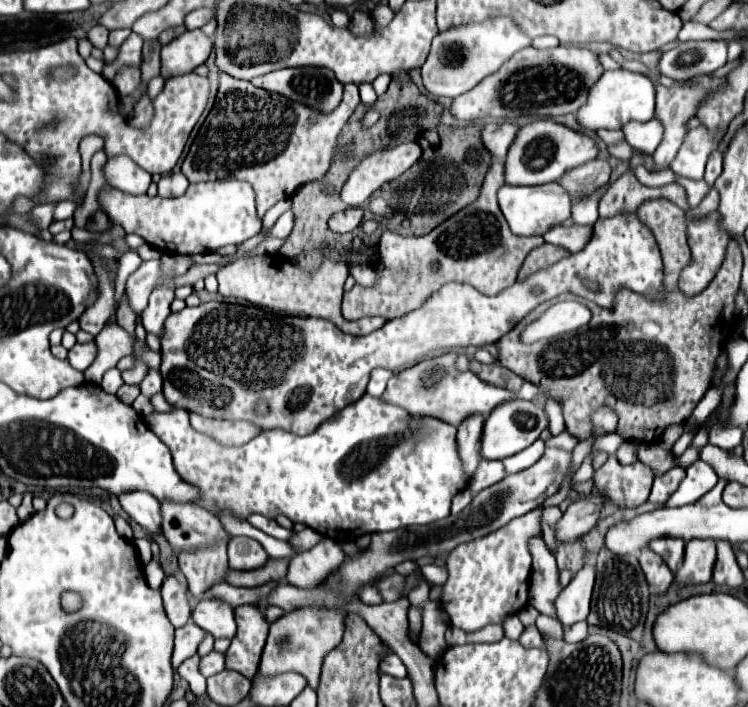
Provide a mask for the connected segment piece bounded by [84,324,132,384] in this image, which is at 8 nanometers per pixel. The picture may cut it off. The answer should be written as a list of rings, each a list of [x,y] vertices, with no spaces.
[[[106,326],[98,336],[96,336],[96,360],[94,364],[84,372],[86,382],[94,382],[100,384],[102,382],[102,374],[110,368],[114,368],[118,364],[118,360],[122,360],[124,356],[132,354],[132,340],[130,336],[118,326]]]

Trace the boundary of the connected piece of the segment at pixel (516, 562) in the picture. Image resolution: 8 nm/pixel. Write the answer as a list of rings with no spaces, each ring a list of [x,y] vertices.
[[[536,508],[510,520],[504,528],[468,544],[460,544],[448,554],[446,568],[450,578],[442,586],[440,604],[452,626],[464,632],[476,632],[488,624],[504,624],[510,614],[528,606],[528,578],[532,564],[528,540],[540,534],[540,510],[542,508]]]

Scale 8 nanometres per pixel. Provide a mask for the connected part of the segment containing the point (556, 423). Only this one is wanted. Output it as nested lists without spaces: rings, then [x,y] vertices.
[[[548,398],[548,402],[546,402],[546,412],[548,412],[548,420],[550,420],[550,434],[552,434],[552,436],[558,436],[560,432],[564,432],[566,426],[564,426],[560,402]]]

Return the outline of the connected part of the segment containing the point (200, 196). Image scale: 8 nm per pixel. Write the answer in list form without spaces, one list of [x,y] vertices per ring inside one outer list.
[[[244,180],[190,184],[178,198],[150,198],[146,194],[132,196],[108,188],[100,194],[100,204],[126,232],[142,236],[150,246],[164,254],[210,254],[228,244],[242,244],[262,230],[262,220],[256,212],[256,192],[252,184]]]

